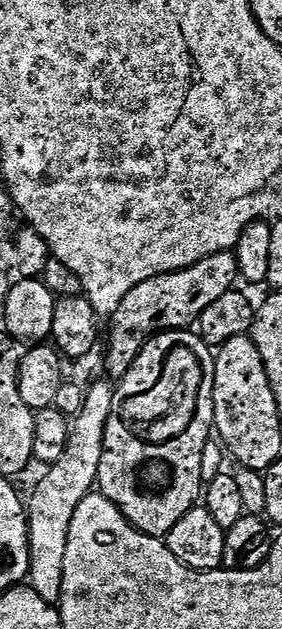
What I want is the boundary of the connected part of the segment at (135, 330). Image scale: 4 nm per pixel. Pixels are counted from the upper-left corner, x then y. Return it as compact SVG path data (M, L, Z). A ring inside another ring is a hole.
M233 252L217 253L208 259L200 259L200 263L192 267L156 275L132 287L132 291L113 310L114 326L110 329L110 350L106 353L109 376L122 378L155 333L193 326L216 299L235 288L234 280L239 280L239 277L237 256Z

